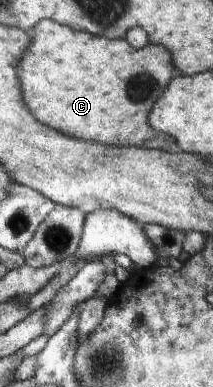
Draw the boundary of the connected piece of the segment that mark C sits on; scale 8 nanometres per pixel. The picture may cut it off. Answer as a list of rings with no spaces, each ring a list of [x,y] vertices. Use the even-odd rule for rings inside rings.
[[[45,19],[45,23],[41,23],[41,31],[35,33],[29,55],[21,61],[21,87],[25,87],[25,101],[29,103],[29,111],[33,111],[33,115],[37,115],[41,123],[77,139],[121,147],[135,145],[152,150],[179,152],[181,149],[176,140],[165,133],[157,132],[148,120],[152,107],[177,75],[172,53],[167,49],[161,45],[133,49],[125,39],[103,39],[95,35],[91,35],[89,39],[89,33],[83,31],[75,31],[73,37],[73,29]]]

